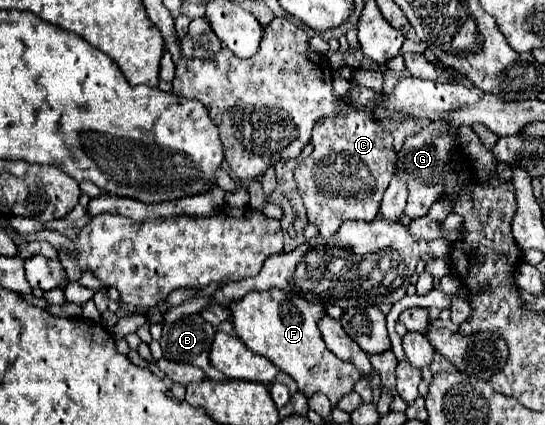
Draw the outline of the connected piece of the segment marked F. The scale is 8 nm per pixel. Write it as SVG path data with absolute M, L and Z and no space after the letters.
M274 288L268 292L248 292L242 300L232 302L230 310L238 338L252 352L266 356L278 370L292 376L298 384L298 390L306 398L314 394L326 394L330 404L336 406L338 400L350 394L354 384L360 380L358 368L334 356L322 340L318 320L324 314L324 306L306 302L296 294Z

